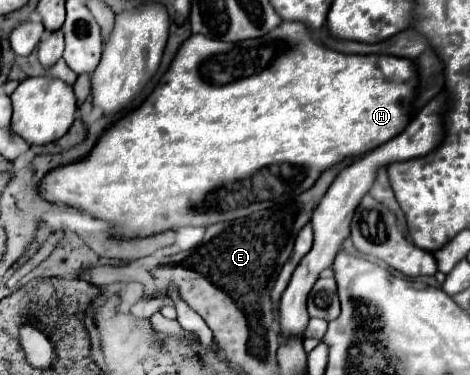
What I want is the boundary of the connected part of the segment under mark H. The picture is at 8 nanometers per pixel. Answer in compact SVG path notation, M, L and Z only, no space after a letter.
M283 22L263 38L255 40L243 40L237 44L213 40L203 34L189 36L177 50L169 70L161 76L153 92L131 112L127 112L123 118L113 122L95 142L93 150L71 164L53 168L45 174L39 186L39 196L47 202L75 206L89 216L103 220L109 224L109 230L119 240L131 240L131 238L147 238L155 236L167 230L183 228L183 226L209 226L215 222L229 222L235 218L245 218L259 208L265 208L269 202L281 198L283 194L301 194L309 186L315 184L319 174L327 170L333 164L343 162L345 158L359 156L363 152L371 152L373 148L385 144L395 134L399 134L409 124L409 108L415 98L417 88L417 72L413 68L411 60L397 58L397 56L385 56L385 54L339 54L335 50L329 50L313 40L311 32L299 24L299 22Z

